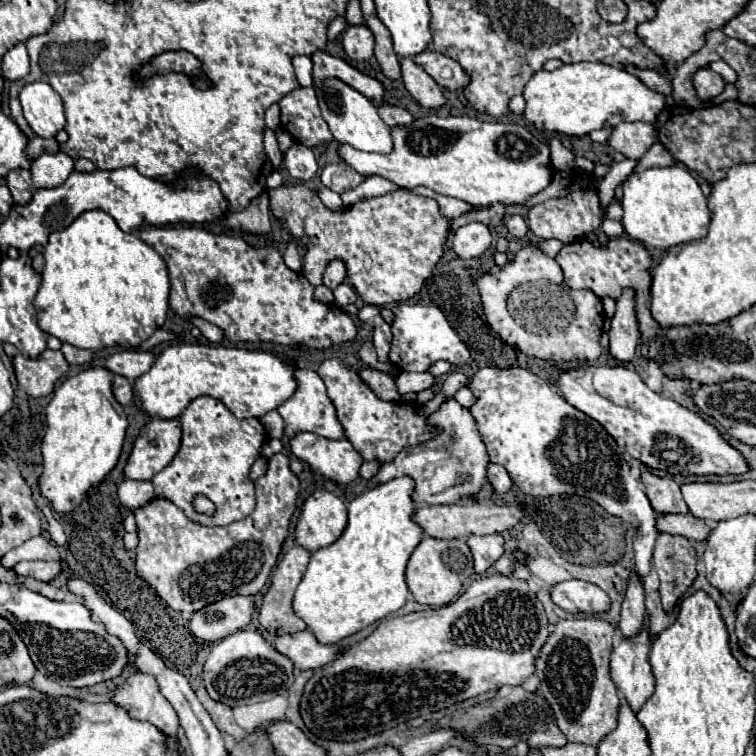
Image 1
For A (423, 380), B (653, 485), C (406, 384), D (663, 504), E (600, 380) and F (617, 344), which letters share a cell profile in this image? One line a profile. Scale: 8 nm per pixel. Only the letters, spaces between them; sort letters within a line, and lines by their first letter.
A C
B D
E
F

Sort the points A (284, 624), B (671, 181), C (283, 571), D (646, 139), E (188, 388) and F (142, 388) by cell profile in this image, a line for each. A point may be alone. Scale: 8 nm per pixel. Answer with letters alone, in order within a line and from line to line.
A C
B
D
E F

